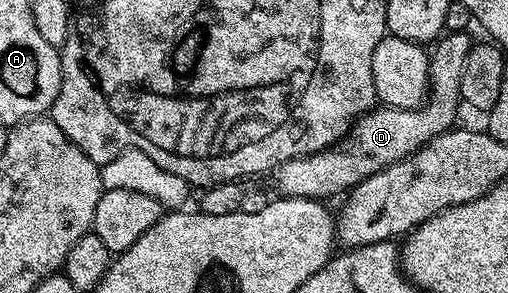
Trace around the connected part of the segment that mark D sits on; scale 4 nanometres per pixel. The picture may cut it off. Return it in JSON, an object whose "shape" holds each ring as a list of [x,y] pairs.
{"shape":[[[469,32],[446,33],[438,38],[430,53],[430,87],[426,100],[417,109],[387,109],[375,107],[362,114],[350,127],[350,132],[329,149],[297,157],[278,166],[278,193],[283,197],[313,197],[327,199],[333,193],[341,194],[359,185],[364,179],[376,175],[384,167],[423,149],[433,137],[455,128],[460,106],[460,75],[464,59],[472,44]]]}

